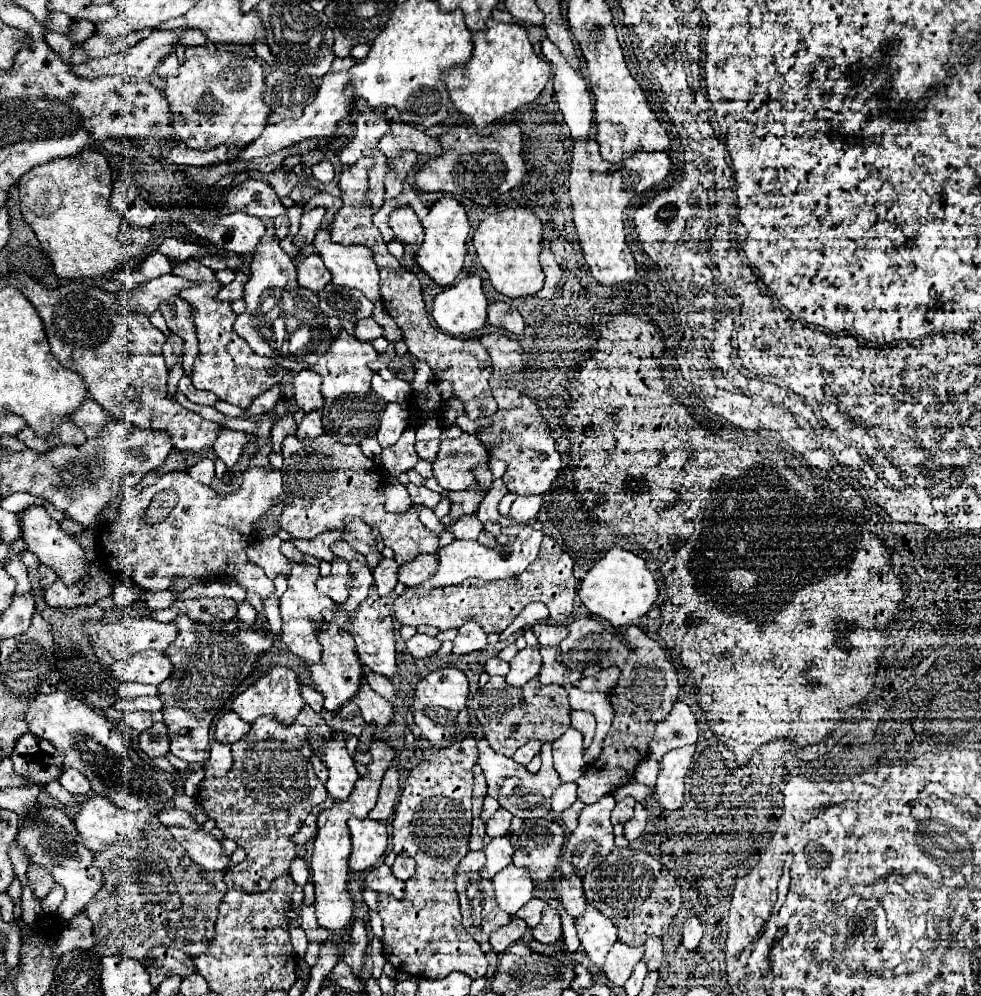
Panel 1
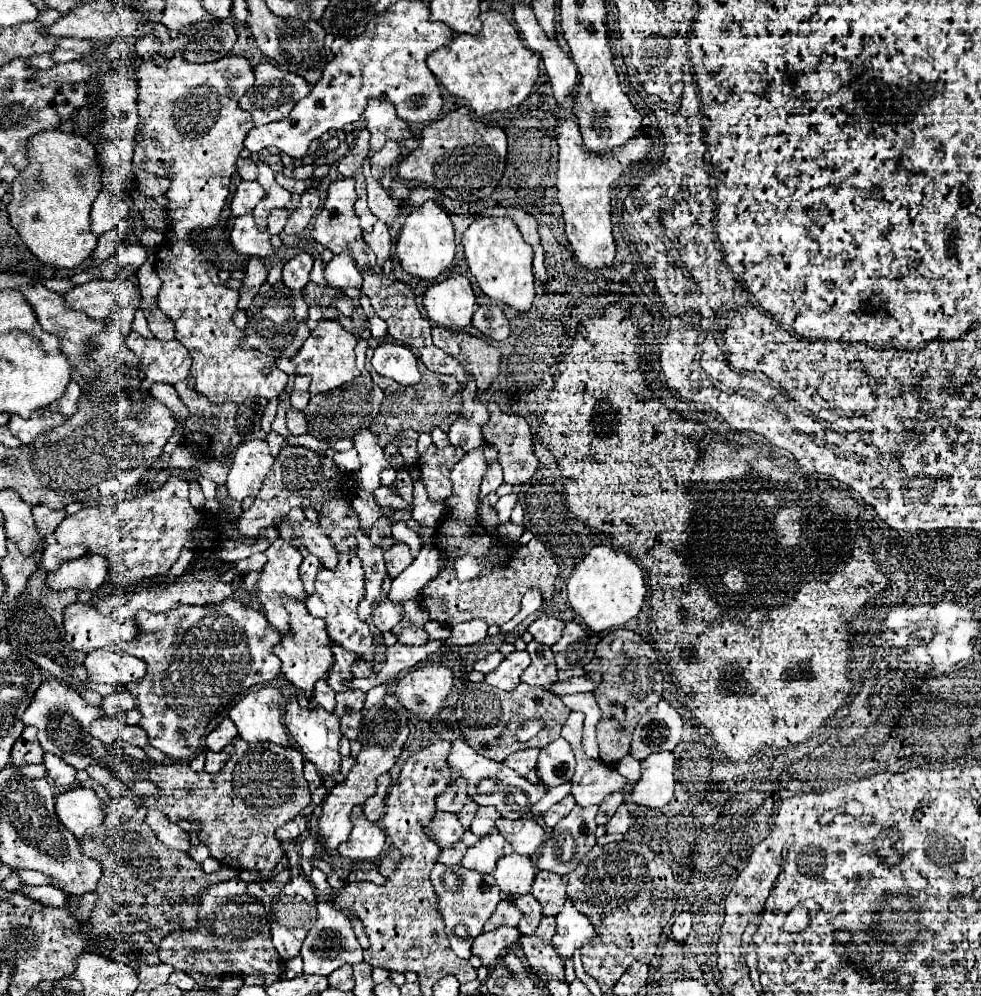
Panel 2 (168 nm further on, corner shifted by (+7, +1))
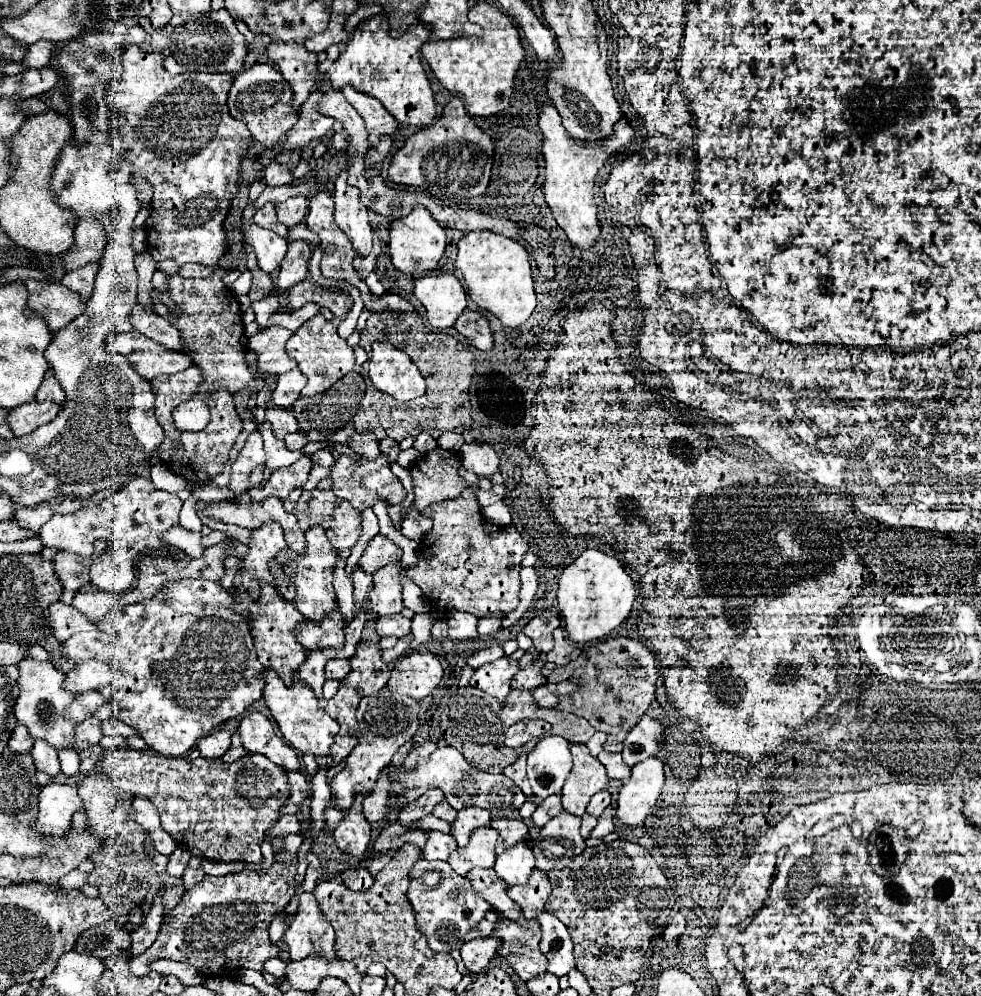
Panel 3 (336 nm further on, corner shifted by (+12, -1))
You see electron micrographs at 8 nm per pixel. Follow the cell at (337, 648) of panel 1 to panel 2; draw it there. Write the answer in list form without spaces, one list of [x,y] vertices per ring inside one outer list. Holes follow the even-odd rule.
[[[283,595],[283,607],[289,613],[289,635],[273,647],[275,655],[281,659],[281,673],[285,675],[287,681],[291,681],[297,689],[301,689],[309,699],[313,697],[313,687],[317,679],[327,679],[329,677],[329,667],[333,665],[333,655],[331,655],[331,639],[323,627],[323,619],[317,619],[309,615],[305,603],[301,603],[295,597]]]

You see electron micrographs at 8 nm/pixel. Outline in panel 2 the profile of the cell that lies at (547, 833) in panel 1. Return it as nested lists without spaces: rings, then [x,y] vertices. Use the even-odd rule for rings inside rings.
[[[497,819],[497,829],[505,837],[503,853],[519,853],[533,857],[545,841],[545,829],[531,819]]]

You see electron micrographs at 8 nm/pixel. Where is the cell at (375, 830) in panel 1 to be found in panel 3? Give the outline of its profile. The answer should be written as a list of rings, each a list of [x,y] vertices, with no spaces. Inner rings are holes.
[[[362,795],[354,797],[354,805],[348,809],[344,819],[334,831],[334,841],[342,853],[362,857],[370,847],[372,829],[366,817],[362,815]]]

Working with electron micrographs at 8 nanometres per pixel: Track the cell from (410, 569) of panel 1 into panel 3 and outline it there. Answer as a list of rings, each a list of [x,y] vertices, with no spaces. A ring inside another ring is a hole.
[[[376,535],[370,545],[366,547],[362,559],[360,559],[360,567],[366,573],[376,573],[380,567],[388,565],[388,563],[398,563],[402,559],[402,549],[398,545],[394,545],[388,537],[384,535]]]

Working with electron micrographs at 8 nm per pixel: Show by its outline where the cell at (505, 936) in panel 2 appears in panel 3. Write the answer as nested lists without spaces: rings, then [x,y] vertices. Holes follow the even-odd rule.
[[[482,937],[482,939],[472,939],[466,941],[460,949],[462,961],[470,973],[480,973],[488,967],[496,951],[500,949],[500,941],[496,937]]]

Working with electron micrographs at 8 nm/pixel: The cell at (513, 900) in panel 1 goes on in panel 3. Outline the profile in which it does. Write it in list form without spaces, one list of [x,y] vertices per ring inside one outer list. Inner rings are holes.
[[[526,843],[506,849],[502,855],[498,855],[494,863],[496,875],[506,881],[506,885],[524,885],[530,879],[532,869],[534,853]]]

